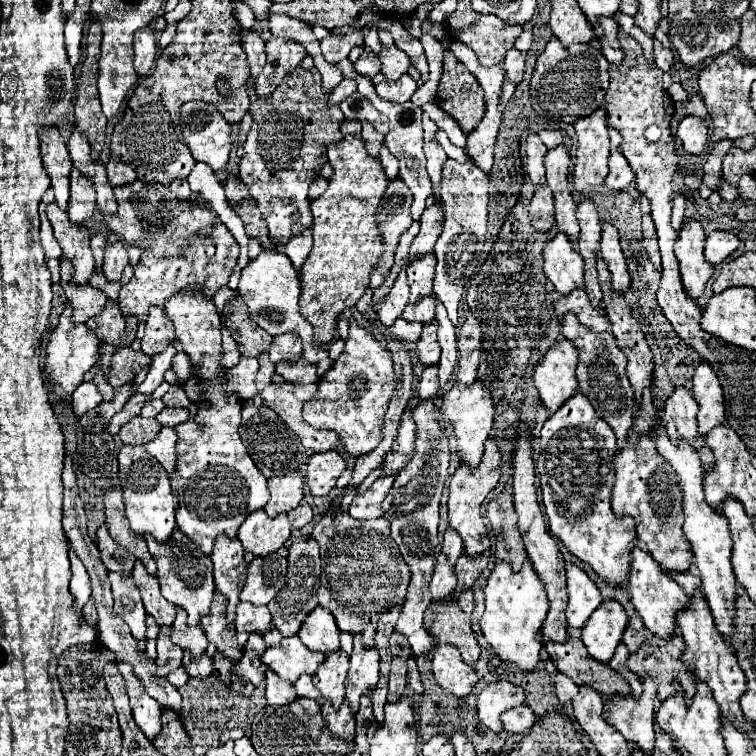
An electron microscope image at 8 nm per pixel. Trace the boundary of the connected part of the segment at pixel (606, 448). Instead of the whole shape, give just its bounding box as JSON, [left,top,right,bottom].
[534,393,636,587]

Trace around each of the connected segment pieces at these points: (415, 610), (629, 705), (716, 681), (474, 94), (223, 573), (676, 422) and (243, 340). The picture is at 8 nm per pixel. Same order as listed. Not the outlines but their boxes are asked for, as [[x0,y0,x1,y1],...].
[[382,405,450,655],[604,677,656,755],[678,591,746,725],[436,49,484,133],[210,533,248,623],[662,387,714,471],[226,293,272,357]]

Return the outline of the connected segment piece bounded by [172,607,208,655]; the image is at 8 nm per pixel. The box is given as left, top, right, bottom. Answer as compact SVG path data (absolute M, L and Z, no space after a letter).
M182 607L176 609L176 621L172 625L172 641L176 645L180 645L182 649L188 649L192 655L204 653L204 649L208 645L204 629L200 625L190 627L186 623L186 611L182 611Z

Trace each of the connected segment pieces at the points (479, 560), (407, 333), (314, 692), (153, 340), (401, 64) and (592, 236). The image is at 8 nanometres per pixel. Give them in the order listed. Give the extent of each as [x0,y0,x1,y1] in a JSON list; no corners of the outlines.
[[454,553,490,593],[390,319,422,341],[294,675,322,705],[142,305,174,357],[378,45,410,81],[576,201,600,265]]

